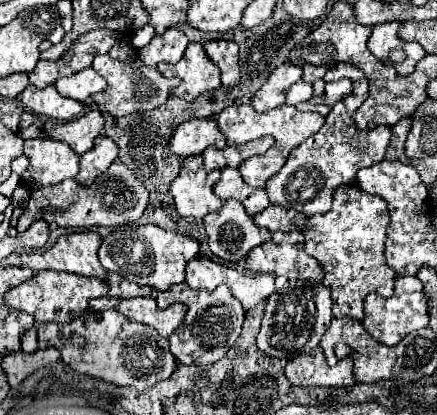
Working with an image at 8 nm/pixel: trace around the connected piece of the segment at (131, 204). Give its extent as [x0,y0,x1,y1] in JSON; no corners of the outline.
[17,162,148,233]

